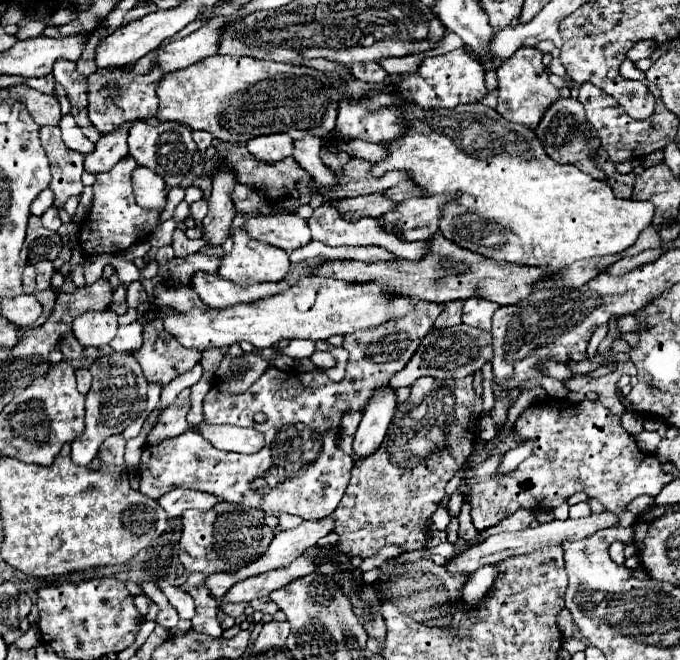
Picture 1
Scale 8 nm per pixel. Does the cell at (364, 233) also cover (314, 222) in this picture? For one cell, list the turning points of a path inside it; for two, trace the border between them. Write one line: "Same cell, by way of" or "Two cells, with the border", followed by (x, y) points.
Same cell, by way of (343, 238), (322, 233)

